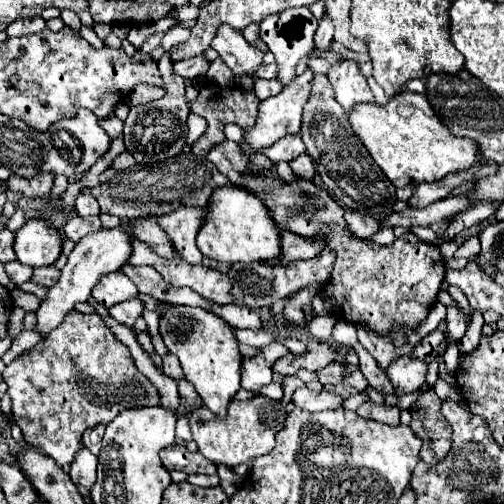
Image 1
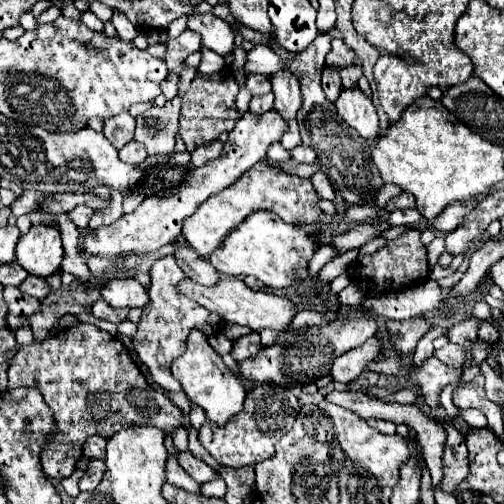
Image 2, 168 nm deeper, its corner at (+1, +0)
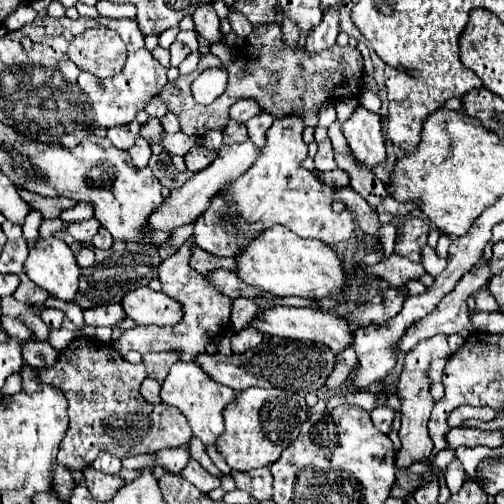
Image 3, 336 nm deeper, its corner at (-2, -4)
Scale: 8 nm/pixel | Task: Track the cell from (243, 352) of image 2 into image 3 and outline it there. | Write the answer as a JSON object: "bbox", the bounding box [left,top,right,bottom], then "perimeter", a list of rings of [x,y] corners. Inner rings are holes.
{"bbox":[231,329,263,353],"perimeter":[[[243,329],[243,331],[239,331],[239,333],[235,333],[233,337],[231,337],[231,347],[233,347],[233,353],[245,353],[247,349],[255,349],[259,343],[261,343],[261,339],[263,339],[263,335],[259,333],[259,331],[255,331],[255,329]]]}

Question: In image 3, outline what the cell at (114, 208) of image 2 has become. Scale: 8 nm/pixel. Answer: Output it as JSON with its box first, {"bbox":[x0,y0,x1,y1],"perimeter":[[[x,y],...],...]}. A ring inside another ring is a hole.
{"bbox":[93,227,113,249],"perimeter":[[[101,227],[101,229],[97,231],[97,235],[93,237],[93,245],[99,247],[99,249],[109,249],[109,247],[113,245],[113,237],[111,237],[111,233],[107,233],[105,227]]]}

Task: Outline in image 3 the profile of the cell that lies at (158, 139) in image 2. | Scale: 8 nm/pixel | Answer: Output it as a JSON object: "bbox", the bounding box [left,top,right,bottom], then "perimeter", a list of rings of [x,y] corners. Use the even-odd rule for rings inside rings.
{"bbox":[139,117,163,141],"perimeter":[[[149,117],[147,123],[141,125],[139,135],[141,135],[143,139],[147,139],[147,141],[151,141],[151,139],[159,139],[159,137],[163,135],[163,125],[161,125],[159,117]]]}

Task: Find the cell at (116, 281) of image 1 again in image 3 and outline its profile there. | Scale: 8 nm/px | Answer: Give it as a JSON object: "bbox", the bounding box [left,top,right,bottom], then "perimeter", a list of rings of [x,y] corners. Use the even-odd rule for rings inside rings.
{"bbox":[121,287,183,325],"perimeter":[[[139,287],[127,293],[121,307],[137,325],[175,325],[183,315],[177,301],[171,301],[167,295],[149,287]]]}

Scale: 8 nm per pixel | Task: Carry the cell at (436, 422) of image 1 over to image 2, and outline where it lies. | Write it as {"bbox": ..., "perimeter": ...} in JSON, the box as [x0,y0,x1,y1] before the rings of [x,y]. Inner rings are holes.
{"bbox":[440,423,468,493],"perimeter":[[[444,423],[444,429],[448,431],[448,441],[444,447],[444,479],[440,485],[442,491],[452,493],[468,475],[468,449],[454,425]]]}

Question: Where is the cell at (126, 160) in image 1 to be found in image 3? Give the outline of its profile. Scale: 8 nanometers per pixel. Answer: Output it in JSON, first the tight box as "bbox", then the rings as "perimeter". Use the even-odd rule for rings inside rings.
{"bbox":[127,137,151,169],"perimeter":[[[137,137],[135,145],[127,151],[129,157],[133,159],[133,165],[137,169],[143,169],[149,165],[149,157],[151,157],[151,145],[147,141],[143,141],[143,137]]]}

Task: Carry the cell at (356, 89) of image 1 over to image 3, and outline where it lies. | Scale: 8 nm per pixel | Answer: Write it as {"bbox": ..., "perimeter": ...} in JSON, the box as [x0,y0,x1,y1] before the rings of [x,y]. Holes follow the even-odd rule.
{"bbox":[341,105,385,169],"perimeter":[[[357,105],[353,115],[341,127],[351,151],[365,167],[371,169],[385,159],[381,117],[377,113],[365,109],[363,105]]]}

